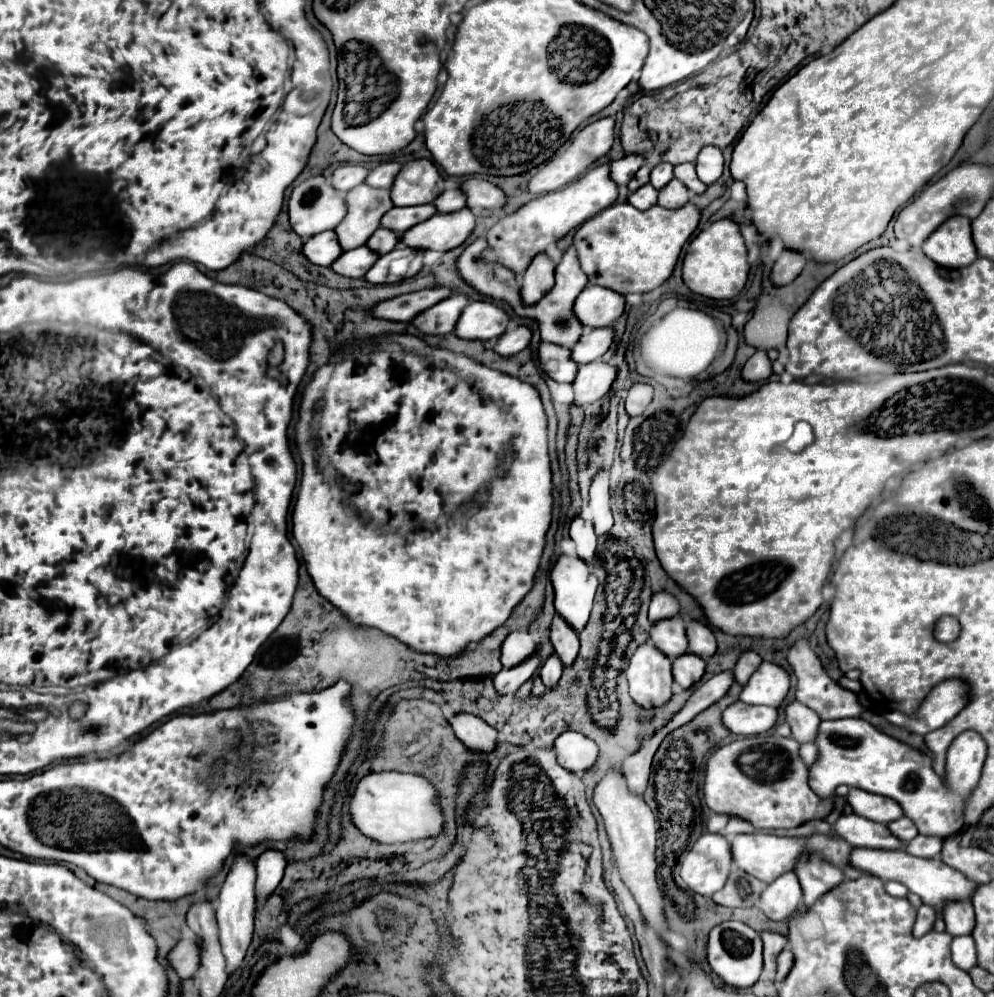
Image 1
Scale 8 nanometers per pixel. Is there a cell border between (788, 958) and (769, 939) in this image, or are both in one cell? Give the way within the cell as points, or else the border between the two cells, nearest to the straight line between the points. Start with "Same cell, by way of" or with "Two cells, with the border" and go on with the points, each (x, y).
Two cells, with the border (773, 978), (777, 973), (778, 955), (788, 946)

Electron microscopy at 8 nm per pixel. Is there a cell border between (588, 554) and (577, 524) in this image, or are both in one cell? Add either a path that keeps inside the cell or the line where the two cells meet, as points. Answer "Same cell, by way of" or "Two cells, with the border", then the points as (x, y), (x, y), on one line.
Same cell, by way of (584, 539)

